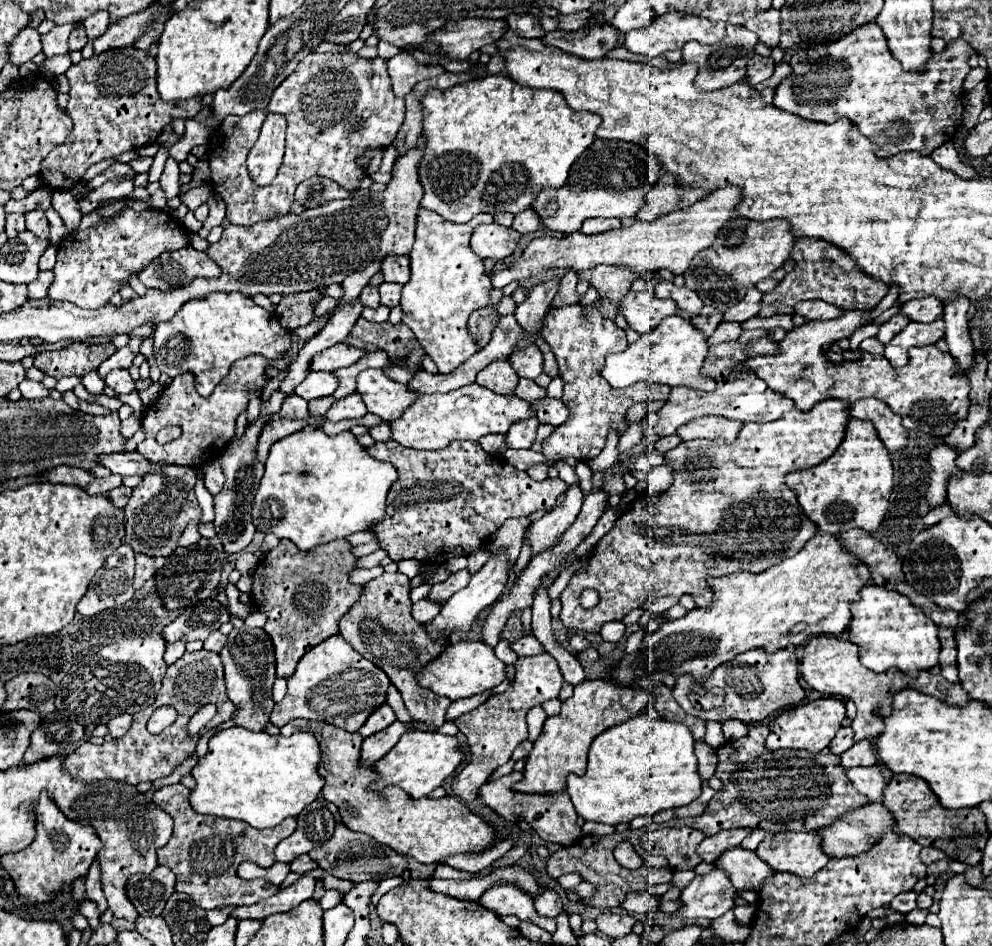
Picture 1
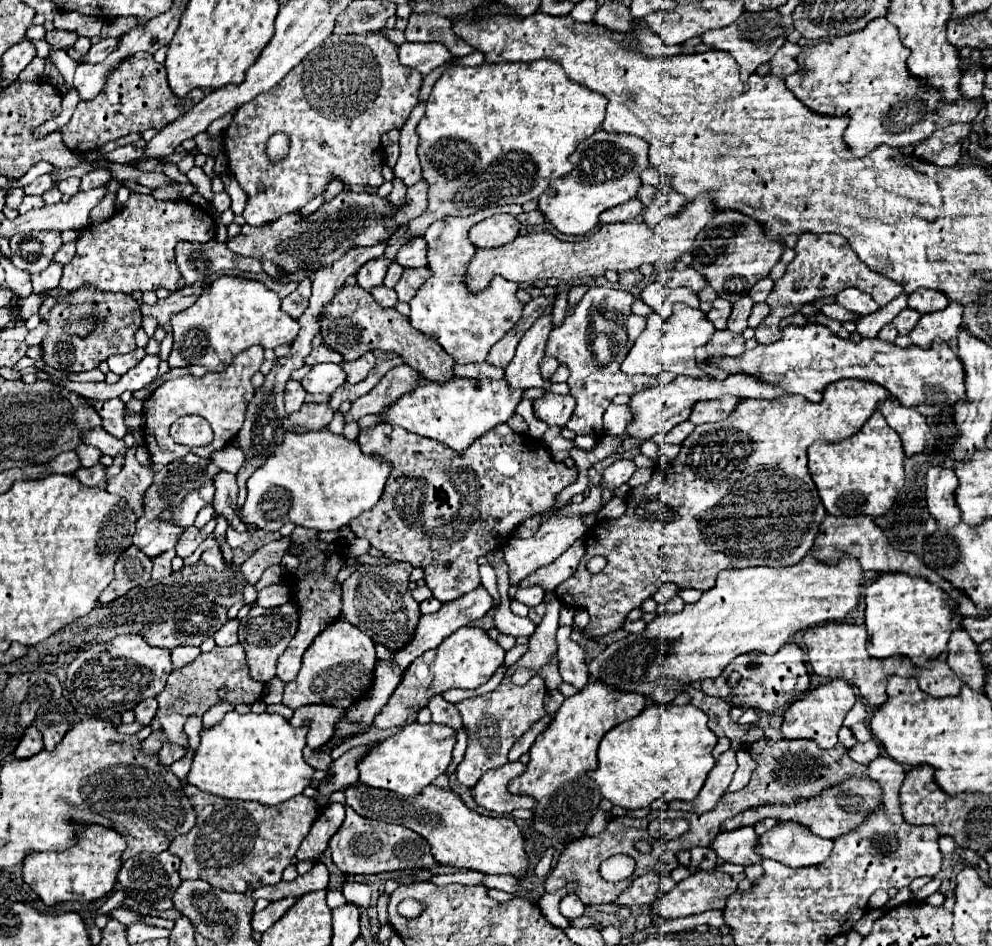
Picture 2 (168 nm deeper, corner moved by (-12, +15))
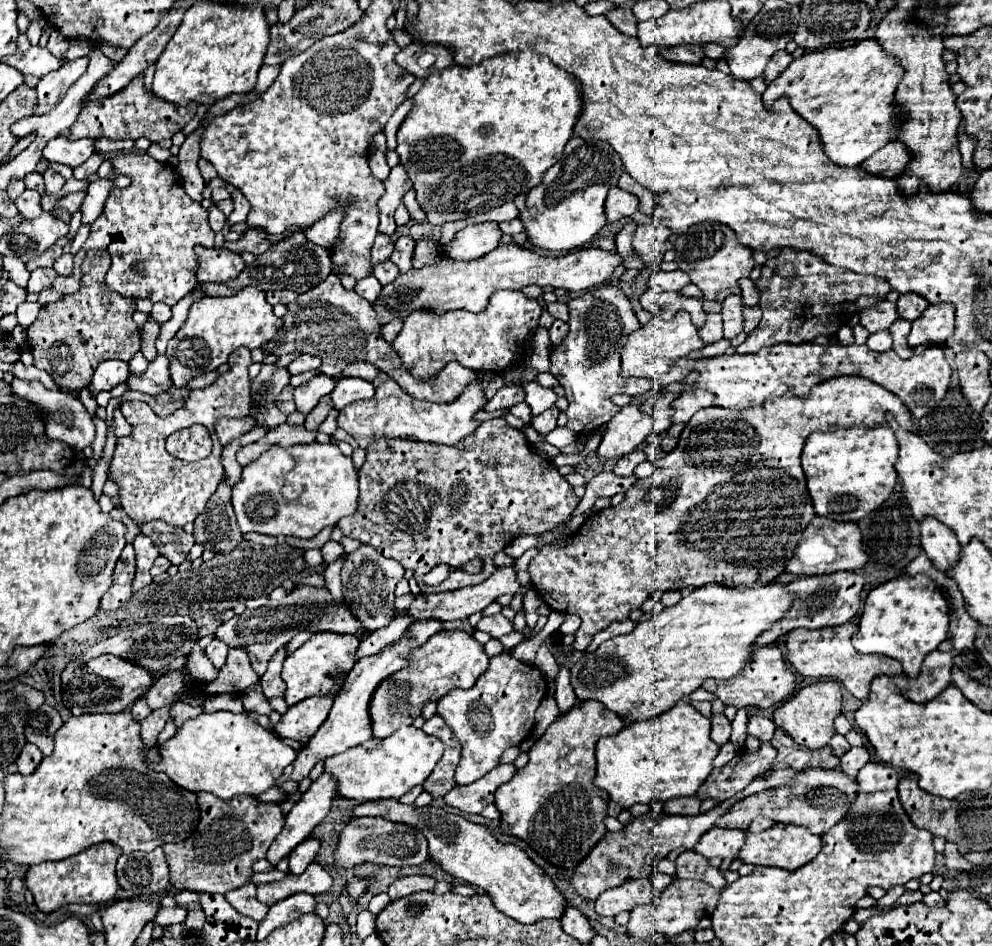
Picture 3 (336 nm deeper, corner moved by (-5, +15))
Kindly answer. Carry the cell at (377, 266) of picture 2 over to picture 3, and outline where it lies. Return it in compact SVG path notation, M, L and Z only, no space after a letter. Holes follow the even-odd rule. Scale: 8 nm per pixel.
M377 233L375 237L375 245L373 245L373 253L371 253L371 261L373 265L389 259L393 253L393 239L389 235L383 235L383 233Z

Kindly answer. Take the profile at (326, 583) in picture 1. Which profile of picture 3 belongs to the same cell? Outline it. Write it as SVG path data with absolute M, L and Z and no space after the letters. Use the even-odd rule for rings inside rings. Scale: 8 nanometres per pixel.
M279 649L275 653L275 657L269 661L269 667L265 671L265 675L261 677L261 689L265 699L273 699L273 697L283 697L285 695L285 683L281 679L281 667L285 661L285 649Z

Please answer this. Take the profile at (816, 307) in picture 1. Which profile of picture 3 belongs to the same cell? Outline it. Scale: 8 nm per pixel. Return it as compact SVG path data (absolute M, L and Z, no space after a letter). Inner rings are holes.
M881 301L875 307L869 307L865 311L861 311L861 325L869 331L869 333L877 333L877 331L885 331L889 329L895 321L897 321L897 309L895 303L889 301Z

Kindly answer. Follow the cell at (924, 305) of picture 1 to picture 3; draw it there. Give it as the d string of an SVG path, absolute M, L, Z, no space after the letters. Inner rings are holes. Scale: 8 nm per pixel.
M905 293L905 295L901 295L895 305L897 305L899 317L905 319L905 321L915 321L915 319L929 307L929 303L927 303L923 297L915 295L915 293Z

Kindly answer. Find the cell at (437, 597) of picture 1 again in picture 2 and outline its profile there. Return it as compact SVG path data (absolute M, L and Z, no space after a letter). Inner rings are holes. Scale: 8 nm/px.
M380 423L380 425L374 425L374 427L368 427L368 429L362 429L360 435L358 435L358 443L362 445L362 451L364 453L376 453L376 455L382 455L386 457L388 461L394 463L394 471L392 475L388 477L388 483L386 483L386 489L378 501L378 505L374 505L374 509L358 515L354 521L350 521L350 529L356 533L356 537L364 537L370 541L372 547L384 551L390 559L396 559L396 561L408 561L412 563L414 567L422 567L424 573L426 573L426 585L430 587L430 591L434 593L434 597L438 601L452 601L454 597L460 597L468 591L472 591L474 587L480 585L480 575L478 575L478 563L476 559L486 555L488 551L492 549L500 549L506 545L506 541L510 539L508 535L524 521L528 519L530 515L534 513L540 513L540 511L546 511L548 507L554 505L554 497L570 483L576 481L578 477L578 467L566 467L564 463L554 463L548 449L544 449L542 445L532 445L532 441L526 439L526 435L518 435L518 433L510 433L512 429L502 423L502 425L496 425L494 429L490 429L490 433L484 433L482 437L478 437L478 441L474 441L474 445L470 445L470 449L466 449L466 453L454 453L452 449L446 449L446 445L438 443L438 441L430 441L428 437L418 437L414 433L408 433L406 429L402 427L396 427L396 425L390 425L390 423Z

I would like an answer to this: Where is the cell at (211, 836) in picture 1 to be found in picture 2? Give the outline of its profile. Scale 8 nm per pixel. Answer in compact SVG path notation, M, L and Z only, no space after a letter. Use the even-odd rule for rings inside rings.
M188 783L182 787L198 819L190 833L170 843L170 853L182 859L180 877L204 879L228 893L246 893L280 883L282 871L290 865L318 813L316 801L306 795L298 795L278 807L266 807L254 801L222 799Z

